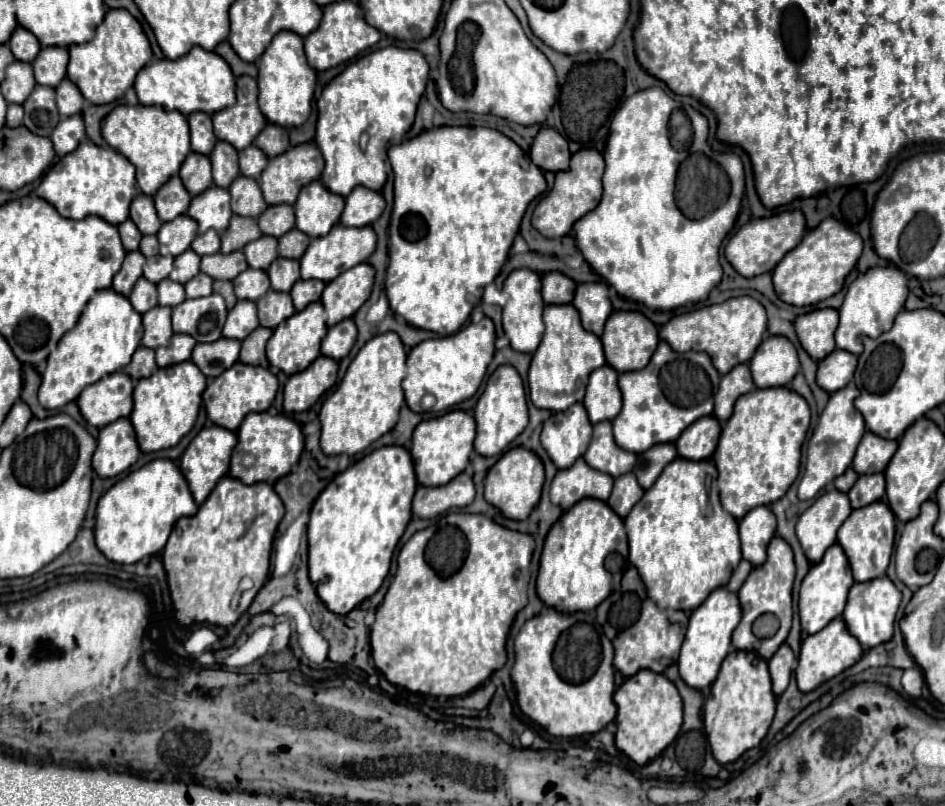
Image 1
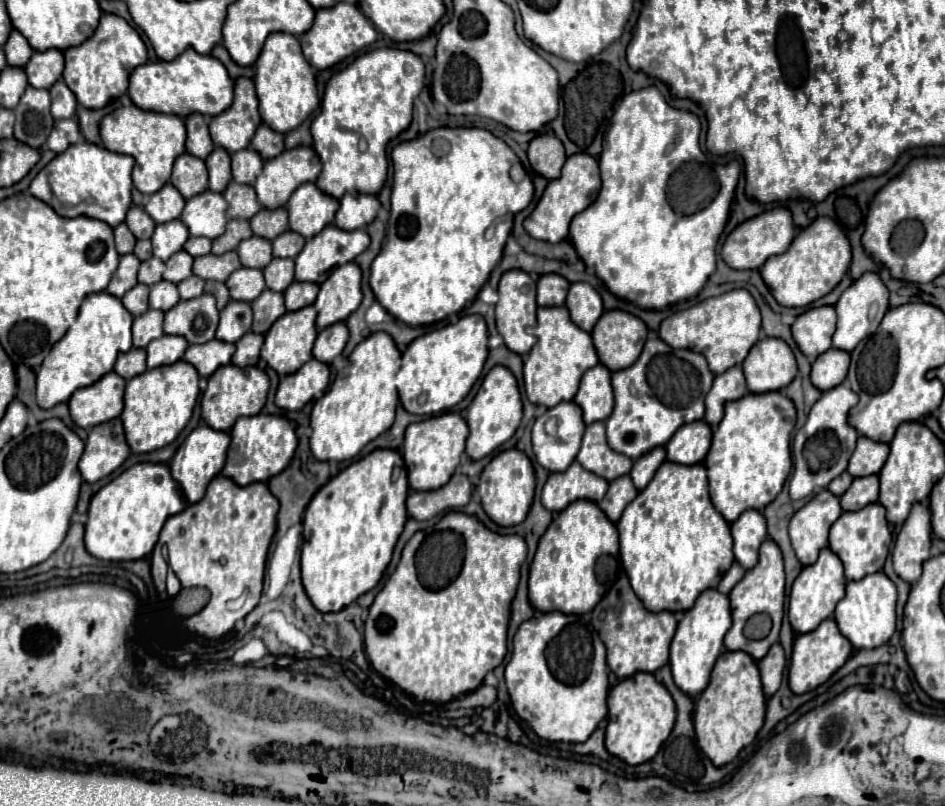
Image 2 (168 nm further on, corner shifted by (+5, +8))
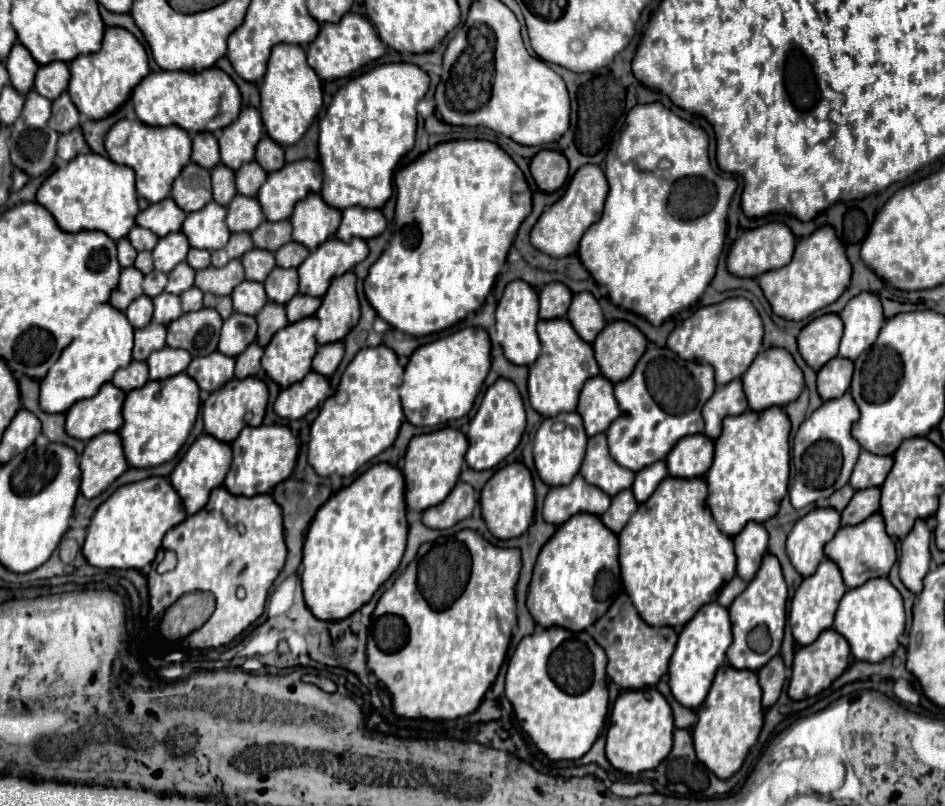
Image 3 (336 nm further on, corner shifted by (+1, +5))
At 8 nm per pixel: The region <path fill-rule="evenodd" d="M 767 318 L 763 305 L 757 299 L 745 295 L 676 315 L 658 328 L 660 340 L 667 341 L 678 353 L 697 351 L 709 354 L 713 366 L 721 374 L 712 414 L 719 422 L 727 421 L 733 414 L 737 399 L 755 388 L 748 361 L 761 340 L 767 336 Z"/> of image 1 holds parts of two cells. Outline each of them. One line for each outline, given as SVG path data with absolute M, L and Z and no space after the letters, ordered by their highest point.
M748 295L727 299L723 303L707 305L702 309L687 311L672 317L658 328L659 338L667 341L678 353L687 351L705 352L713 366L722 375L729 373L733 366L748 363L767 336L767 314L757 299Z
M748 363L733 366L729 373L721 376L716 397L714 397L713 416L725 422L733 414L735 402L741 395L755 388Z

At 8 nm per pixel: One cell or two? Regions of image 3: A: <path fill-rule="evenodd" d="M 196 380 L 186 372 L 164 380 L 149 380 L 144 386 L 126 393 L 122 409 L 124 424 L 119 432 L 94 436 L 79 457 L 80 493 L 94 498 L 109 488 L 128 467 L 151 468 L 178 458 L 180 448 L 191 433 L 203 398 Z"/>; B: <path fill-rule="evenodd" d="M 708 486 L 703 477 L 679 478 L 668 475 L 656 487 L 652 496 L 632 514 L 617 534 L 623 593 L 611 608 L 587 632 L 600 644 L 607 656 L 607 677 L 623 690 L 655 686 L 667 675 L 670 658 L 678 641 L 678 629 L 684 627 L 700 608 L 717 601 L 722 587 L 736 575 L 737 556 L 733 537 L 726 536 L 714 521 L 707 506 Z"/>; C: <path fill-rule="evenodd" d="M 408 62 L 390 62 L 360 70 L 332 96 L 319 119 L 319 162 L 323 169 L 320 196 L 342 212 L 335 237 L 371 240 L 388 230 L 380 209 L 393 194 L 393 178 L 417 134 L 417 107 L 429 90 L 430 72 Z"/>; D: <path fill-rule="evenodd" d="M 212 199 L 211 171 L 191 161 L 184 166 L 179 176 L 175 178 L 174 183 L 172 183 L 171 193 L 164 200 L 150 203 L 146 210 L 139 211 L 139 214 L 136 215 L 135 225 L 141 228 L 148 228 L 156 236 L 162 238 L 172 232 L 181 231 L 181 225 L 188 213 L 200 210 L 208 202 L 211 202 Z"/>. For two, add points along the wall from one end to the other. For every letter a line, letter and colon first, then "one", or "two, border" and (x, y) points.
A: two, border (119, 432), (118, 435), (123, 447), (124, 459), (129, 465)
B: two, border (624, 589), (637, 613), (648, 624), (657, 626), (669, 625), (678, 628)
C: two, border (379, 209), (353, 204), (341, 211)
D: two, border (168, 195), (177, 204), (187, 214)

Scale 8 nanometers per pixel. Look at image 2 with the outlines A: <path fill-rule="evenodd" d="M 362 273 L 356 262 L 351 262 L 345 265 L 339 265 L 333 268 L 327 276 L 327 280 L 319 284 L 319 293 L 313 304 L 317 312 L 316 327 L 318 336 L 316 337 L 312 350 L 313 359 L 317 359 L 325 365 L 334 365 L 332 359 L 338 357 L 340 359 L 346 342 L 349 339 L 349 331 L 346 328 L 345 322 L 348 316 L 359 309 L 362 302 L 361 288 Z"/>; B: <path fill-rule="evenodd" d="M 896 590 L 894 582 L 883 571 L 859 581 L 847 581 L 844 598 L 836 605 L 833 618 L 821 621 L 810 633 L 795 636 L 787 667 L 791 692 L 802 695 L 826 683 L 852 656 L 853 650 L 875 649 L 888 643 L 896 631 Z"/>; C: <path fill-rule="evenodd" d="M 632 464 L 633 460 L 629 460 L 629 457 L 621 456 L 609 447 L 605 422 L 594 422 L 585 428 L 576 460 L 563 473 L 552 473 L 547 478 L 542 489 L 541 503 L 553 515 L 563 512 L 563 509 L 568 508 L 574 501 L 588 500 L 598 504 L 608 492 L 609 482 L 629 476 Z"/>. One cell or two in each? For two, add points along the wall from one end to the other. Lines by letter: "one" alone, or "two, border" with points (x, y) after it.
A: two, border (344, 322), (334, 323), (318, 331)
B: two, border (833, 617), (836, 628), (853, 649)
C: two, border (574, 460), (577, 460), (590, 472), (609, 481)

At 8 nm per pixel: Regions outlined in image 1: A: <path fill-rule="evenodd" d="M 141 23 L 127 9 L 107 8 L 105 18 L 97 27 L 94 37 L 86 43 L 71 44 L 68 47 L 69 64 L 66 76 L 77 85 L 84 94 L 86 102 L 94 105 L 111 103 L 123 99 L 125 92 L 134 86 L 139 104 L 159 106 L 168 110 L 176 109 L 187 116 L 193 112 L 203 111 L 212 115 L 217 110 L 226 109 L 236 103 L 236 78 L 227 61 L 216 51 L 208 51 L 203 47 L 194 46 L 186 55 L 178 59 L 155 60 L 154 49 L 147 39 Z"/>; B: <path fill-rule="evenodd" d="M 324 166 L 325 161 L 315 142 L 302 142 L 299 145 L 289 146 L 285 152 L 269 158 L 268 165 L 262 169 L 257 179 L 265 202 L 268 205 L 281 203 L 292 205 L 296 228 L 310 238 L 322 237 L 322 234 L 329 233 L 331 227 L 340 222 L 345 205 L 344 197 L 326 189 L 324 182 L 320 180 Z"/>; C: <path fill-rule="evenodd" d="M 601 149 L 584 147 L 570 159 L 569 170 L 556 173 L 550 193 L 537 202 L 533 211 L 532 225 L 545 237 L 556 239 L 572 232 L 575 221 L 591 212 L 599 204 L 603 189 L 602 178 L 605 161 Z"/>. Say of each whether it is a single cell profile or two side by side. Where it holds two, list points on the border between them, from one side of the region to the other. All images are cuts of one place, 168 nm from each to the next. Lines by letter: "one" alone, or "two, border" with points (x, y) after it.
A: two, border (153, 59), (136, 73), (134, 85)
B: two, border (319, 180), (307, 181), (299, 189), (293, 205)
C: one

